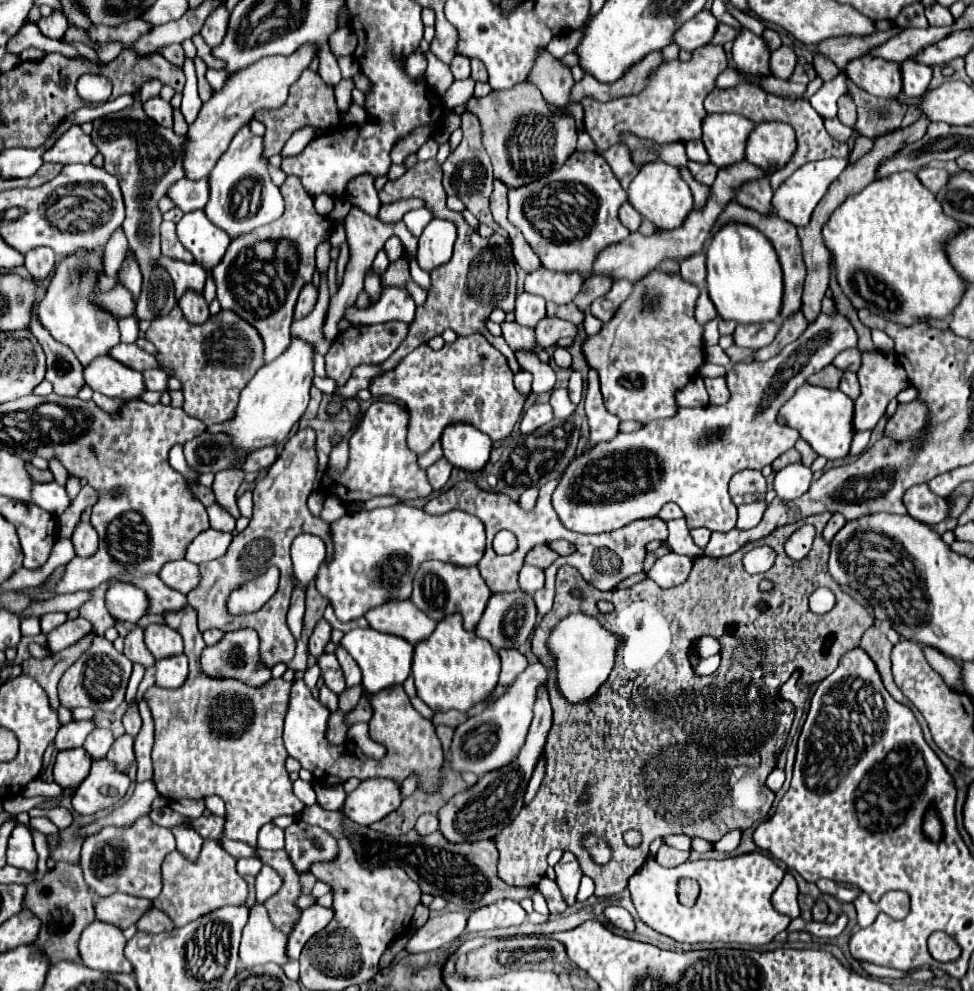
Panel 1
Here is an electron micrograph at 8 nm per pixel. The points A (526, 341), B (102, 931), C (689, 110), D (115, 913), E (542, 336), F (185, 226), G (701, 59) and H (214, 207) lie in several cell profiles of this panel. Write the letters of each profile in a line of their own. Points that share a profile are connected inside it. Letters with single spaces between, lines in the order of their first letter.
A
B
C G
D
E
F
H

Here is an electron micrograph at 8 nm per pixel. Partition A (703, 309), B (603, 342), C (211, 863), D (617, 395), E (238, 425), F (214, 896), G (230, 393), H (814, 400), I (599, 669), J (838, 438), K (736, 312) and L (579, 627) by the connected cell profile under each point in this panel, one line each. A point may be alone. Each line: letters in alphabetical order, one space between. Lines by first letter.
A
B D
C F
E
G
H J
I L
K

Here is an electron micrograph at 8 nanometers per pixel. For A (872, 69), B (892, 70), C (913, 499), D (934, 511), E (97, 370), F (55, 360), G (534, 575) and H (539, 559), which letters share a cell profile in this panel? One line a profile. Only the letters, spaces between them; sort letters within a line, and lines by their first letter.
A B
C D
E
F
G
H

